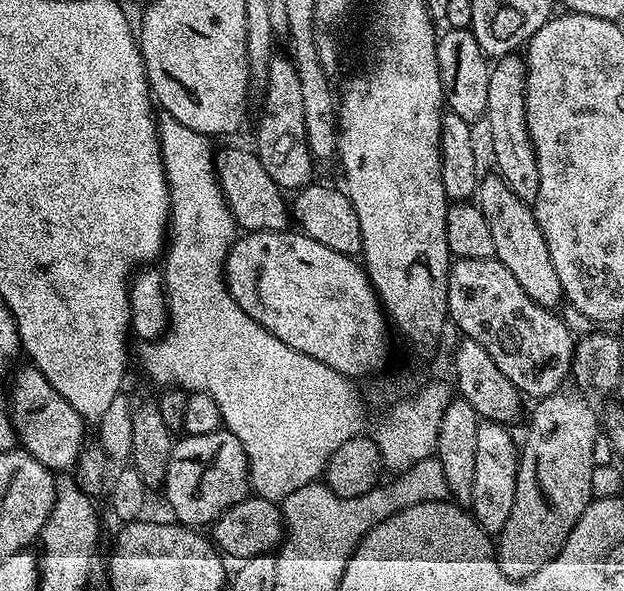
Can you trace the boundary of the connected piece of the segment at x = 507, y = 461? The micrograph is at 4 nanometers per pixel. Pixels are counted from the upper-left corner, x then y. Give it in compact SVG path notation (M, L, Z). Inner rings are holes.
M481 420L475 446L475 486L471 515L479 527L487 533L499 534L511 518L511 506L515 506L515 482L517 481L518 441L513 441L510 429L494 420Z

